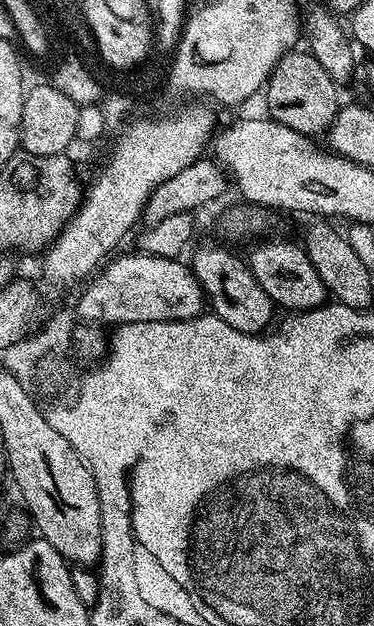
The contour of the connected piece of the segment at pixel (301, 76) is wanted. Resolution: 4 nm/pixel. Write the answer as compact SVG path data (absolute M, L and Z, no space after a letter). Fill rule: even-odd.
M292 50L279 61L275 71L266 82L267 112L270 119L281 122L285 126L295 129L302 136L314 137L314 132L326 133L334 122L335 115L340 110L340 89L327 86L332 83L329 74L325 74L325 66L317 62L317 58L306 51ZM324 84L331 88L322 88ZM339 91L339 92L338 92Z

